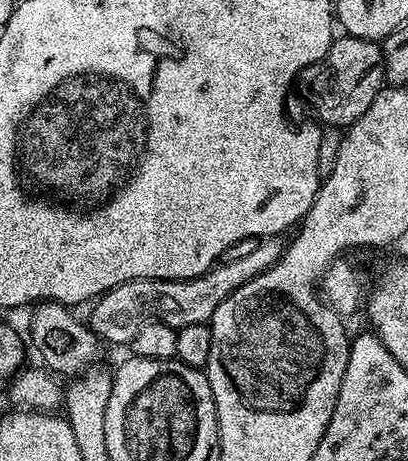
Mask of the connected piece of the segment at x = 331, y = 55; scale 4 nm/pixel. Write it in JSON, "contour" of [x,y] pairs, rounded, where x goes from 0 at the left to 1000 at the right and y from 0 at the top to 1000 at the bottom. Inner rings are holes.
{"contour":[[[853,74],[824,80],[797,128],[801,169],[772,200],[772,230],[784,256],[838,278],[853,278],[875,262],[907,234],[936,189],[939,161],[929,145],[936,130],[939,113],[922,89],[875,85]]]}

